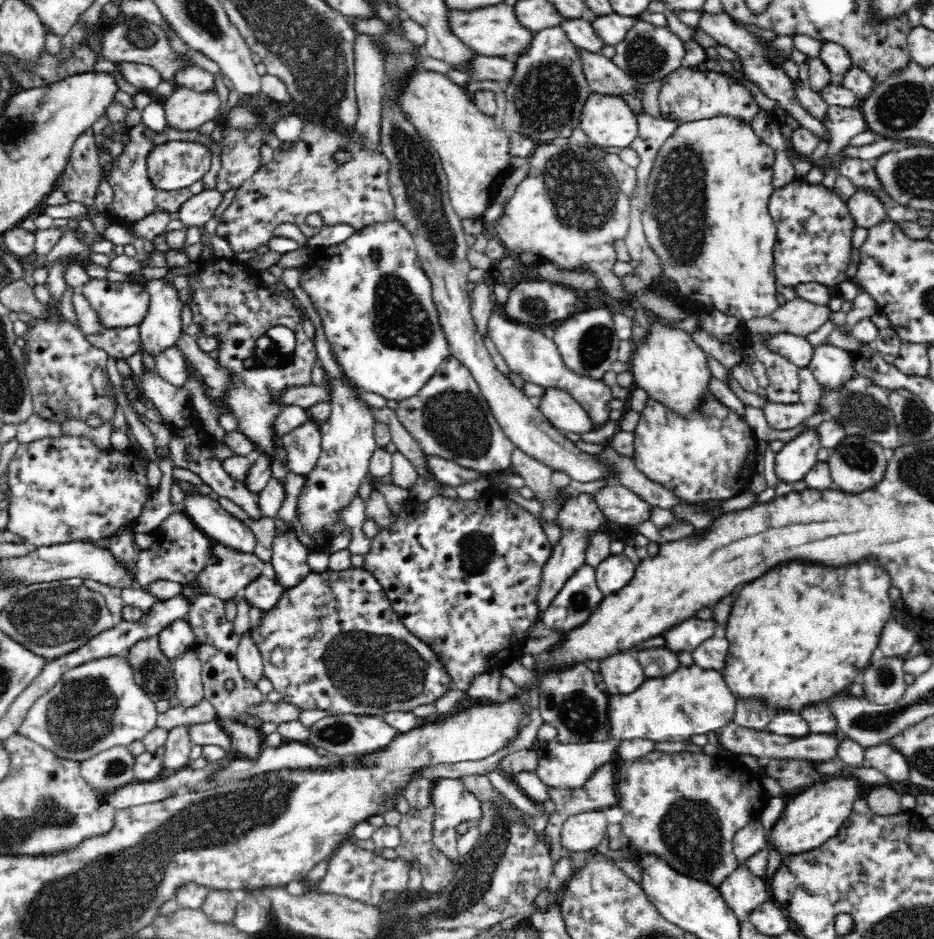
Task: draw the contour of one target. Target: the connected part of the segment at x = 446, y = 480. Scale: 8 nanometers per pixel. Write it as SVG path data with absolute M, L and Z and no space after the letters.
M424 454L424 461L426 461L428 473L434 475L434 479L442 485L449 485L453 488L468 482L468 480L474 480L476 476L483 475L483 473L464 468L454 461L446 460L433 454Z

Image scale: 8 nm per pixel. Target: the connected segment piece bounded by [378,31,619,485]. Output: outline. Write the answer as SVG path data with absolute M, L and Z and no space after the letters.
M390 31L378 37L381 42L385 42L388 49L385 58L386 80L382 98L381 147L386 159L390 160L389 189L395 200L396 218L404 229L412 233L422 266L432 282L433 299L438 309L441 327L452 351L451 357L458 359L473 374L482 391L482 396L488 401L499 425L517 448L543 462L546 466L565 472L576 482L598 480L606 482L606 485L618 484L619 480L617 480L614 468L594 461L590 453L578 449L575 442L566 437L564 431L558 430L542 414L539 409L539 398L524 395L522 390L517 389L508 376L501 373L493 363L470 315L471 300L466 289L468 272L472 268L466 257L466 250L469 246L464 238L462 220L455 214L449 203L446 188L447 176L442 162L432 146L418 135L414 126L410 125L395 100L395 95L399 94L395 87L400 87L403 84L401 79L404 81L407 73L417 66L416 59L410 57L410 50L415 50L415 48L410 41L398 35L396 31Z

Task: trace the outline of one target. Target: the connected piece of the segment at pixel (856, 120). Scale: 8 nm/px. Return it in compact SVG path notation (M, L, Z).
M829 106L825 118L820 121L826 127L832 142L828 145L827 155L814 164L825 164L828 157L849 146L849 141L856 135L867 130L866 122L859 108L840 108Z

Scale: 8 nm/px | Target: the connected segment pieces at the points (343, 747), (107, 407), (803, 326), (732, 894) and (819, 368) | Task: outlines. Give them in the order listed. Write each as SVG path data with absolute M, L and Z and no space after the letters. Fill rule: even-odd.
M342 714L327 716L316 721L309 727L310 736L307 744L325 748L329 753L338 756L346 754L374 754L386 750L400 732L390 726L382 716Z
M67 257L48 264L48 279L44 284L50 292L51 300L46 303L46 316L36 318L28 327L25 339L26 374L34 401L34 413L44 420L66 422L70 418L88 420L90 416L100 416L103 424L115 417L118 400L112 400L108 392L114 392L108 377L108 353L92 346L86 334L68 322L60 313L60 300L64 296L66 280L64 268Z
M799 298L787 301L782 306L778 304L778 308L766 316L756 316L756 318L744 320L741 328L747 334L789 332L806 337L829 320L830 312L828 306L814 304Z
M740 864L717 889L726 901L726 908L730 909L740 922L746 922L752 911L763 902L771 900L766 887L767 882L766 878L752 874Z
M829 344L812 346L812 350L813 356L807 367L821 386L836 390L840 384L857 374L847 350Z

